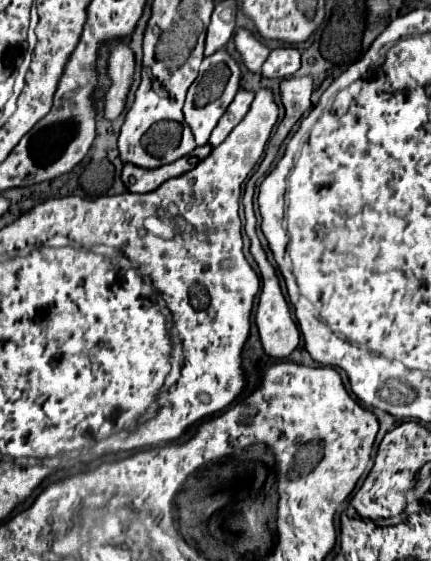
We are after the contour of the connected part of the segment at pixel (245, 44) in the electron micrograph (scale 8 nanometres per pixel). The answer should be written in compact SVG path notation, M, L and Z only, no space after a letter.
M239 29L239 31L235 33L233 41L235 41L235 49L237 49L239 57L241 57L241 63L243 63L251 73L261 71L261 65L263 65L263 61L267 59L269 49L267 49L263 43L259 43L259 39L255 39L247 29Z

